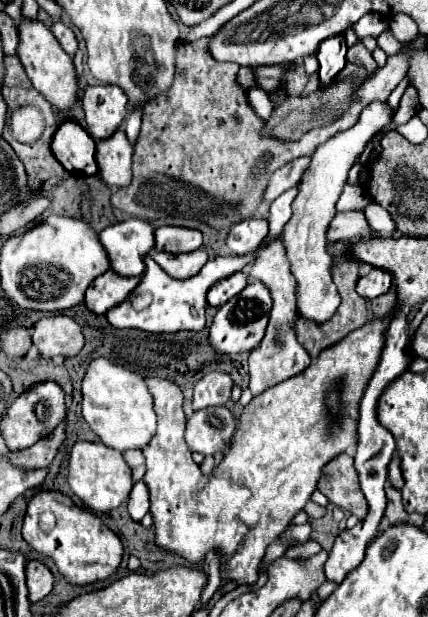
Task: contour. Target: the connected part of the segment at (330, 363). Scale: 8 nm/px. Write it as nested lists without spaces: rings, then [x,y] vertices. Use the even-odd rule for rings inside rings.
[[[374,319],[366,323],[364,327],[344,337],[340,343],[324,349],[318,355],[316,363],[312,361],[304,373],[288,381],[282,381],[280,385],[254,397],[244,407],[238,419],[238,427],[232,435],[230,449],[208,477],[193,461],[192,453],[184,439],[186,415],[183,411],[182,391],[170,381],[154,377],[146,379],[146,385],[154,397],[154,411],[158,419],[154,437],[148,443],[148,447],[142,449],[146,457],[144,483],[150,493],[150,515],[156,533],[156,545],[164,551],[184,557],[190,563],[202,561],[208,551],[218,551],[224,557],[226,565],[226,573],[222,577],[224,581],[234,581],[236,585],[254,585],[258,581],[258,569],[266,547],[288,527],[292,517],[304,509],[304,505],[310,499],[310,493],[316,489],[322,465],[328,463],[328,459],[336,457],[336,453],[344,453],[348,447],[356,445],[358,401],[378,365],[378,357],[384,345],[384,329],[384,319]],[[336,383],[340,387],[344,409],[342,415],[336,421],[332,421],[324,405],[324,395]]]

